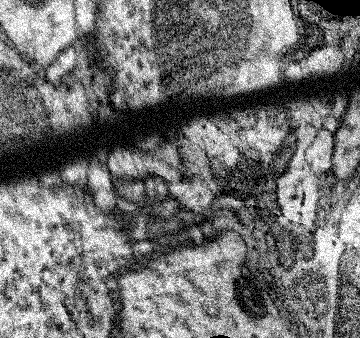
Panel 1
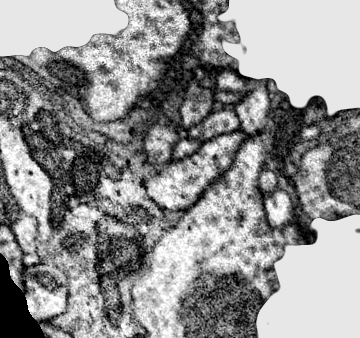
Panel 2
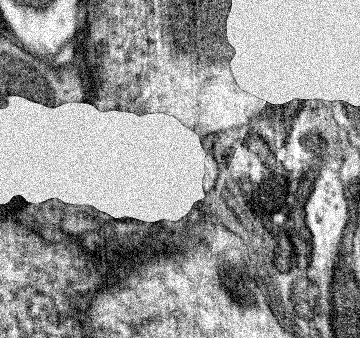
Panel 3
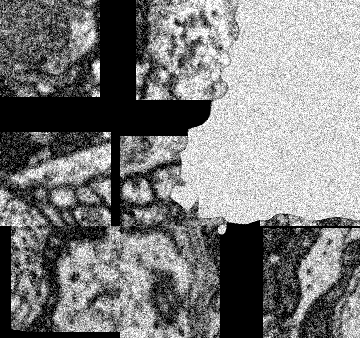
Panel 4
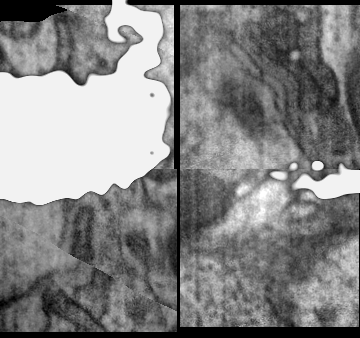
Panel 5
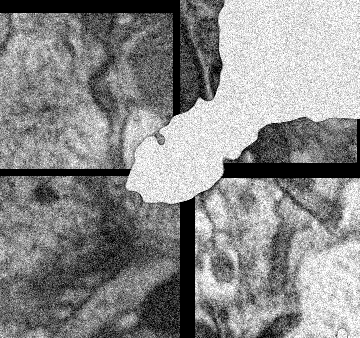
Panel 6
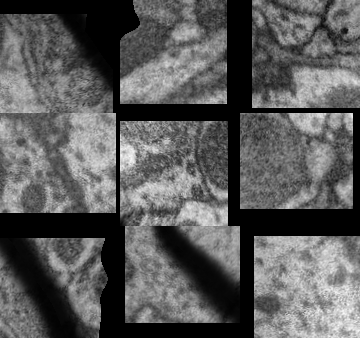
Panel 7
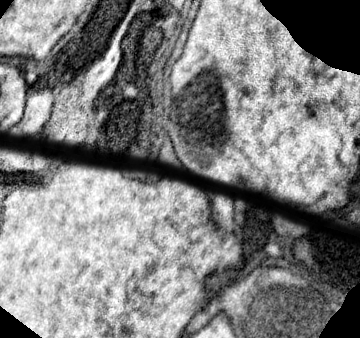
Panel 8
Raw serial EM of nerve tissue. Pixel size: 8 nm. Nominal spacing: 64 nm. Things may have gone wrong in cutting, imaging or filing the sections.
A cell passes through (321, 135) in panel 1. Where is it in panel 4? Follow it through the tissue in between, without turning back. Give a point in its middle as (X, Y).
(358, 232)

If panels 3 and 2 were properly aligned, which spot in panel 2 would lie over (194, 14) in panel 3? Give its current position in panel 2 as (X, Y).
(239, 327)

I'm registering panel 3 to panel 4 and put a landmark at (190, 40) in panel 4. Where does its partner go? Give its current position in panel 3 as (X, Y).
(134, 74)

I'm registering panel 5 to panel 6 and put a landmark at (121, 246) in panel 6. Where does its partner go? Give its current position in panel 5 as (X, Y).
(250, 262)

